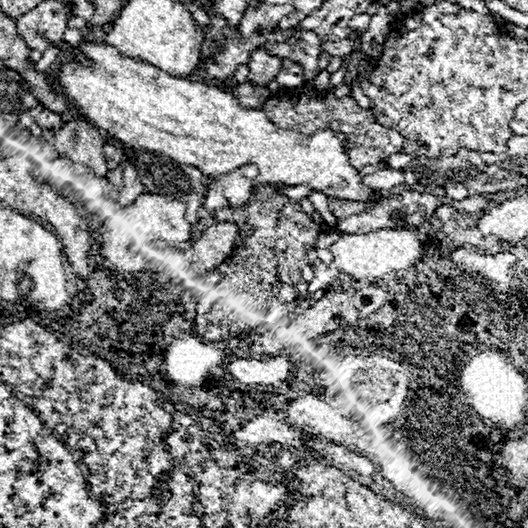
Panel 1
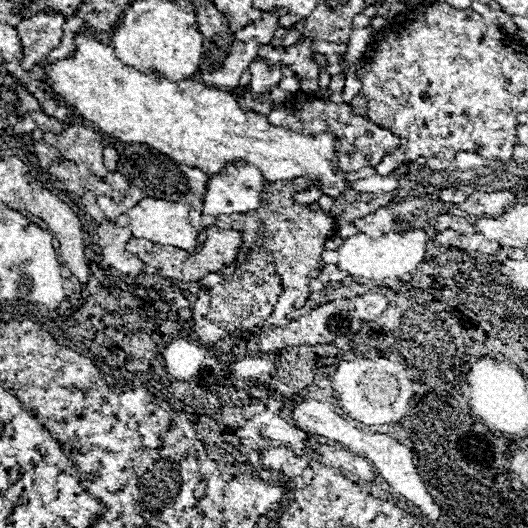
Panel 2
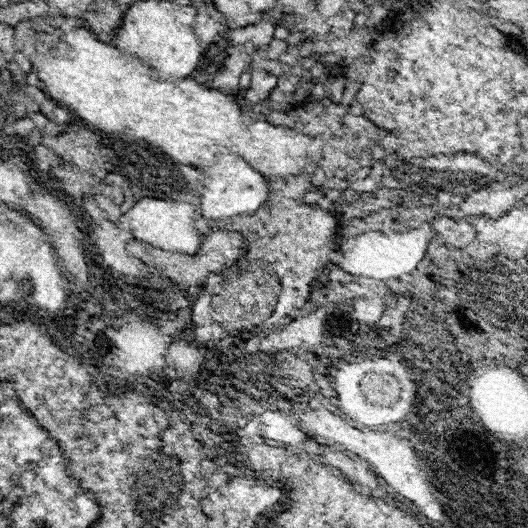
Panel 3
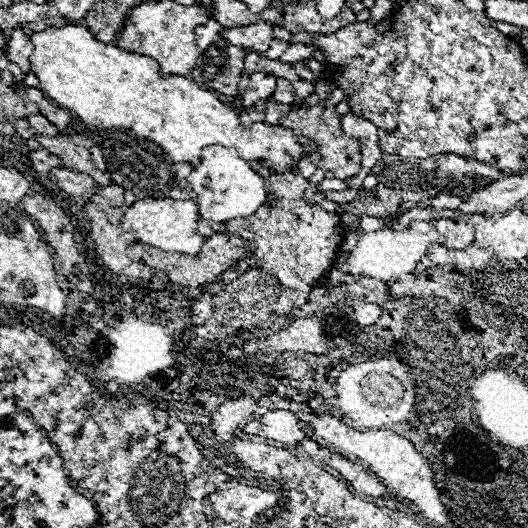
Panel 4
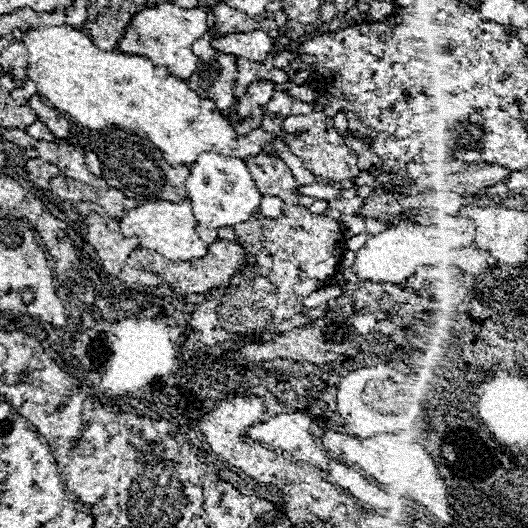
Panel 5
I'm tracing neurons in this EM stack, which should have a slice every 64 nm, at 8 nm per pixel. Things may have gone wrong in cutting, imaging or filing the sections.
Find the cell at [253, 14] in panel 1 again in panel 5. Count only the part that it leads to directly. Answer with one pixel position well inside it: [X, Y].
[257, 46]

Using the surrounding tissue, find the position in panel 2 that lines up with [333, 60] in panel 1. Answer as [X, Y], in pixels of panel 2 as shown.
[336, 62]

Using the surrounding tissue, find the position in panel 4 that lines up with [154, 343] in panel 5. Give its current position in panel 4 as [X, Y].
[154, 338]

